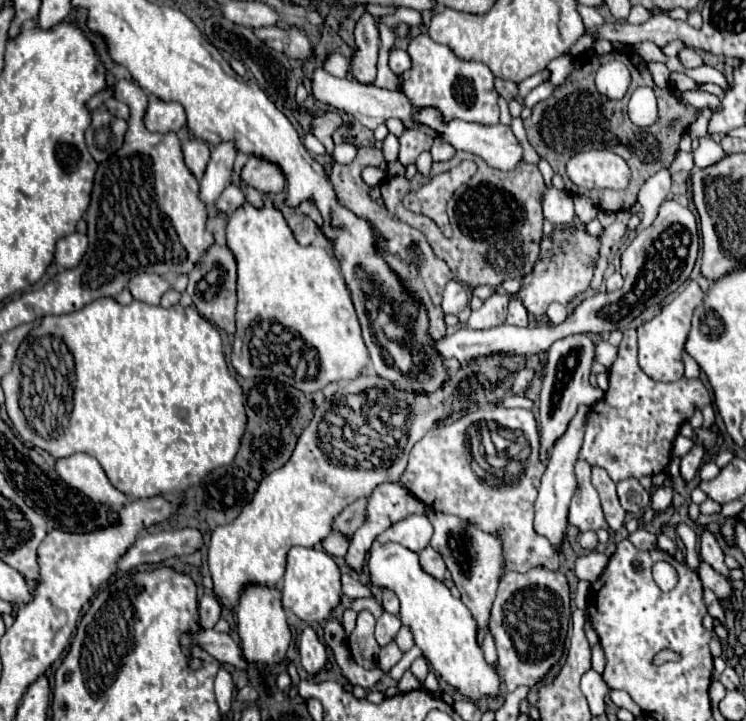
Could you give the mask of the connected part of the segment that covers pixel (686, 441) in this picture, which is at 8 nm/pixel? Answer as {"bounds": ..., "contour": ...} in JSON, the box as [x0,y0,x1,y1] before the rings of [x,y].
{"bounds":[672,433,693,458],"contour":[[[679,433],[674,441],[672,454],[681,458],[692,449],[693,445],[692,439],[686,438]]]}

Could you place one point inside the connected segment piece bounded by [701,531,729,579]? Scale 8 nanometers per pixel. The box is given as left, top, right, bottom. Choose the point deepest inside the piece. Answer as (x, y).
(711, 553)

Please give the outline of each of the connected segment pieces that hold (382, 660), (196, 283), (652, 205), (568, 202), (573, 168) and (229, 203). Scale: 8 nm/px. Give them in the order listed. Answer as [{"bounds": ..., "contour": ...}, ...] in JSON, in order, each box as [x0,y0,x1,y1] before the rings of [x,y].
[{"bounds":[379,641,403,673],"contour":[[[392,641],[389,645],[385,645],[379,653],[379,665],[381,669],[387,673],[391,667],[393,667],[401,659],[403,653],[399,649],[398,645]]]},{"bounds":[187,243,237,333],"contour":[[[211,243],[207,251],[201,255],[195,269],[189,273],[189,285],[187,293],[191,295],[199,315],[203,315],[207,321],[217,325],[219,329],[227,333],[235,333],[235,307],[237,307],[237,263],[233,253],[225,243]]]},{"bounds":[639,171,671,227],"contour":[[[659,171],[655,173],[639,191],[639,203],[643,207],[645,215],[645,227],[649,227],[659,211],[659,205],[667,199],[671,189],[671,173],[669,171]]]},{"bounds":[543,187,575,225],"contour":[[[549,187],[543,195],[543,213],[545,219],[551,221],[553,225],[571,225],[575,219],[571,195],[555,187]]]},{"bounds":[567,151,631,189],"contour":[[[585,151],[567,163],[567,175],[573,183],[588,189],[623,189],[631,171],[611,151]]]},{"bounds":[215,185,247,215],"contour":[[[229,185],[229,187],[221,193],[221,197],[217,199],[215,207],[217,207],[219,211],[231,215],[235,209],[239,209],[241,205],[245,205],[245,201],[247,201],[247,199],[245,199],[245,193],[243,193],[237,185]]]}]

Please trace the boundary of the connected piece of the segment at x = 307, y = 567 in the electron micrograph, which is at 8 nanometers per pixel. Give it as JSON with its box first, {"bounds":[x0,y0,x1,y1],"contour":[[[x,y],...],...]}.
{"bounds":[283,547,341,623],"contour":[[[291,547],[283,575],[283,607],[309,623],[323,623],[341,601],[341,571],[331,555],[307,547]]]}

